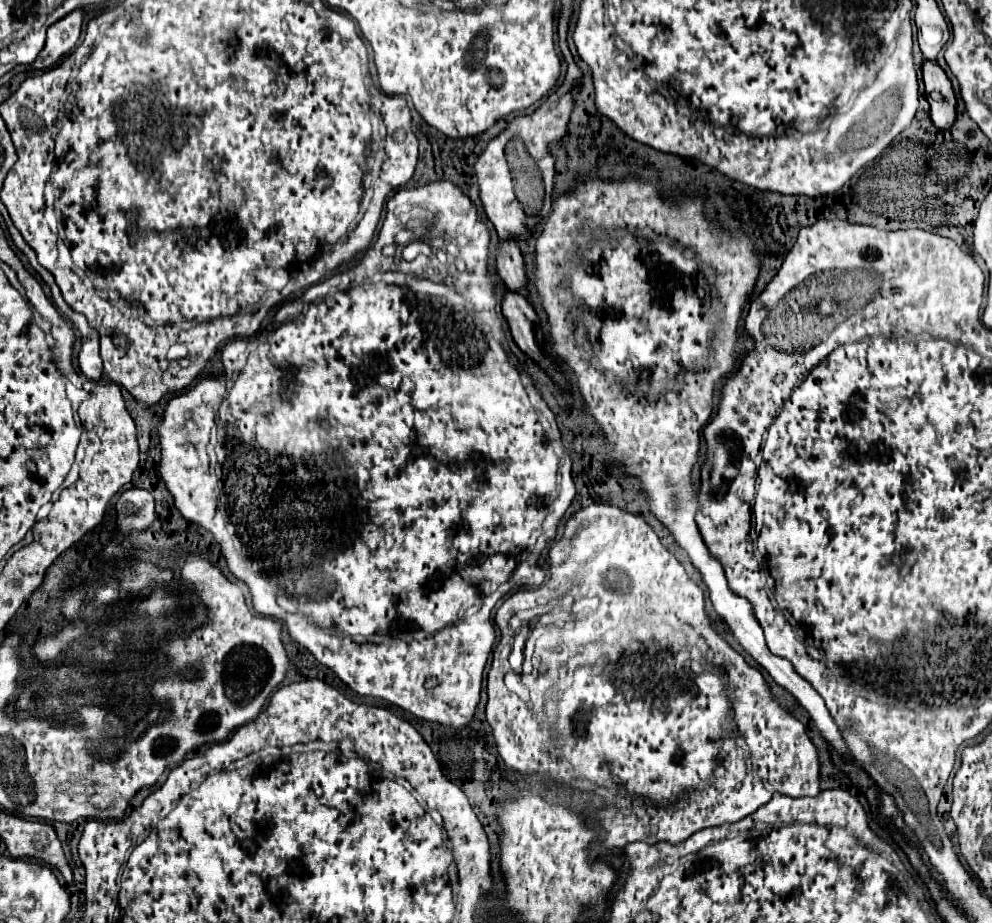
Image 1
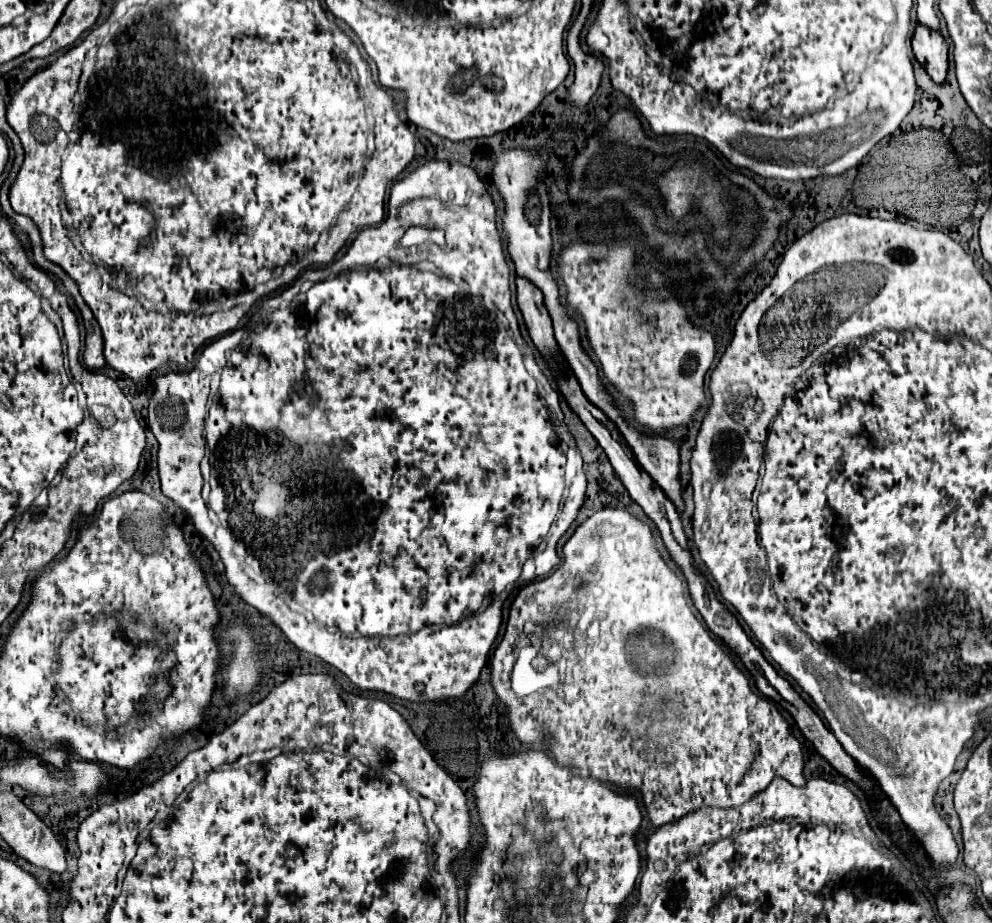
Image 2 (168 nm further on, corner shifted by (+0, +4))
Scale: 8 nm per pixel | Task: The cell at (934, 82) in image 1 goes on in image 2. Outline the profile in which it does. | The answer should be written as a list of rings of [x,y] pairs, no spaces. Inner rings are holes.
[[[917,24],[911,42],[913,42],[915,58],[925,66],[925,70],[931,74],[931,78],[935,82],[943,84],[945,76],[947,76],[949,44],[941,36],[941,32],[933,32],[931,28],[925,28],[923,24]]]

